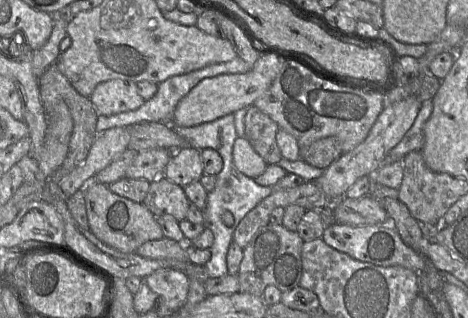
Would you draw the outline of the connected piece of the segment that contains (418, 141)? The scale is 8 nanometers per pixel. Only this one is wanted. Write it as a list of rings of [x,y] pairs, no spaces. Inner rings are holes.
[[[432,99],[422,102],[419,113],[401,141],[389,152],[393,160],[402,160],[409,152],[421,151],[424,146],[424,127],[433,111]]]

